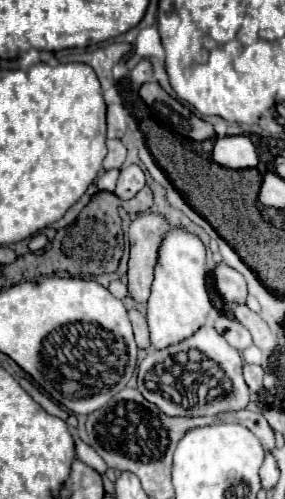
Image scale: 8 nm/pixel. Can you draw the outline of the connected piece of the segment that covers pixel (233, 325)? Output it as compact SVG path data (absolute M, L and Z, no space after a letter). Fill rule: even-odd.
M220 317L224 321L214 321L214 327L218 327L218 331L222 333L222 337L238 351L244 351L248 345L252 345L252 337L248 333L246 327L242 327L236 319L228 319L228 317Z

